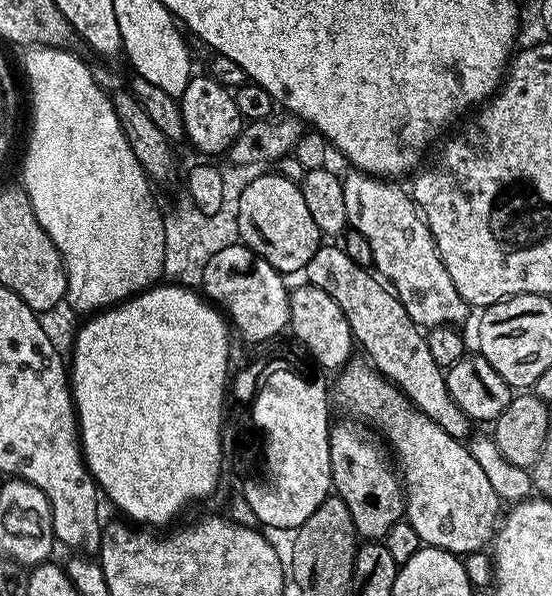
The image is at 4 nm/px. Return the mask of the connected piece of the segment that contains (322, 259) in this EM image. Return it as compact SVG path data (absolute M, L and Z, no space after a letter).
M323 245L318 248L312 261L308 261L304 279L316 289L324 289L324 293L328 293L328 297L332 297L332 301L336 301L336 305L340 305L350 326L350 332L354 335L355 344L361 350L362 347L366 350L365 358L369 360L374 370L379 371L385 379L389 379L395 387L399 387L410 398L414 407L420 409L420 413L424 413L432 421L436 421L436 425L440 425L440 429L444 429L444 433L448 433L454 439L465 440L467 438L466 434L472 427L471 420L467 419L464 409L460 409L460 405L456 405L456 401L452 401L452 393L448 393L444 369L440 365L436 365L436 360L432 358L425 334L420 330L418 324L412 321L412 317L408 317L404 305L400 305L398 296L377 274L356 265L356 261L352 261L352 257L348 257L348 253L344 253L341 246Z

